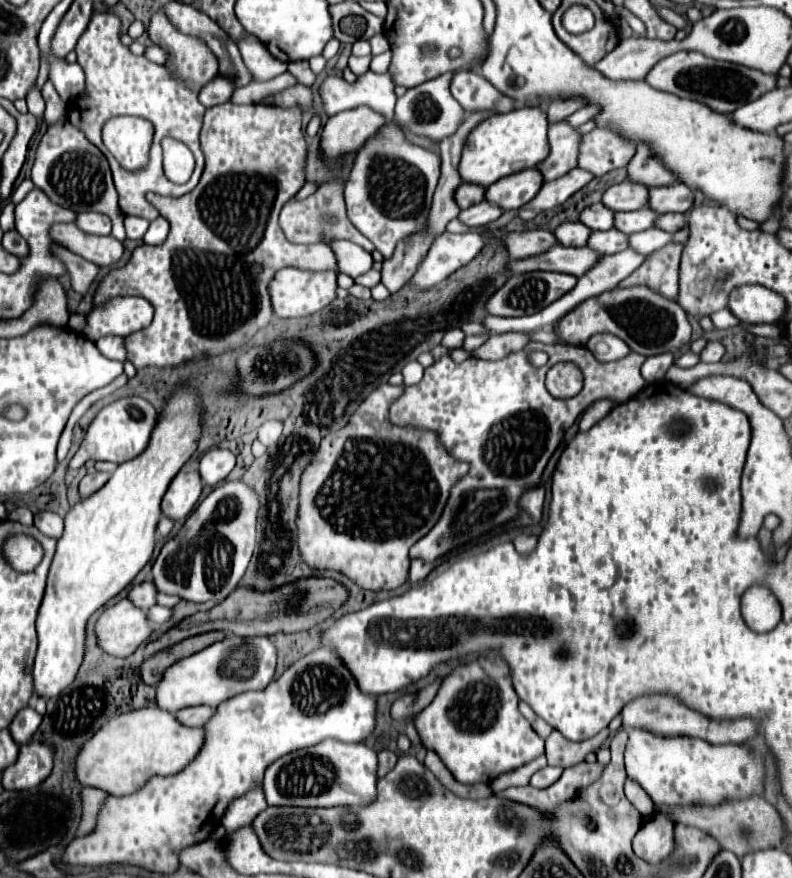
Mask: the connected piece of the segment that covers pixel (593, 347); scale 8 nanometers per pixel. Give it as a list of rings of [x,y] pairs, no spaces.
[[[597,333],[591,337],[591,341],[587,341],[585,345],[599,361],[617,361],[621,357],[625,357],[631,349],[625,345],[625,341],[621,341],[619,337],[607,335],[607,333]]]

